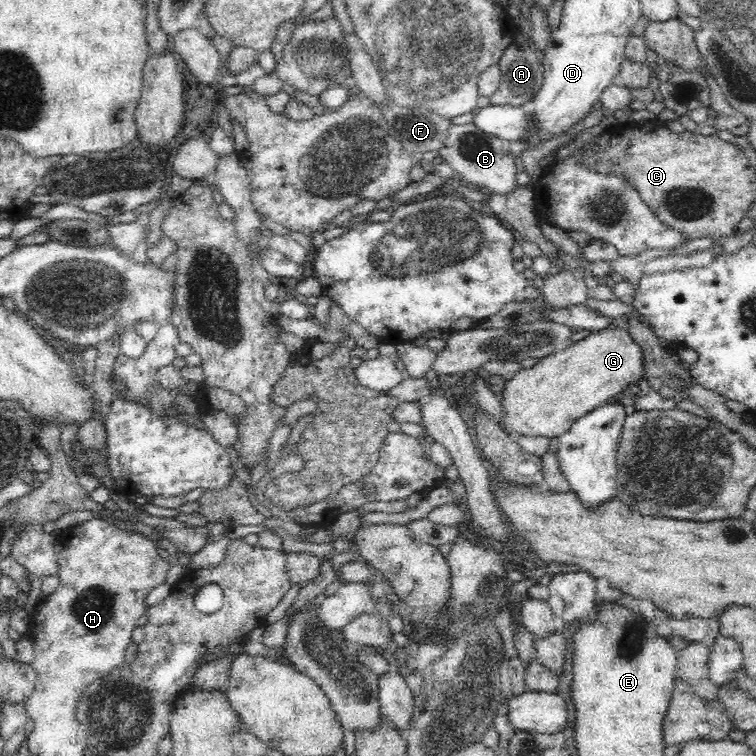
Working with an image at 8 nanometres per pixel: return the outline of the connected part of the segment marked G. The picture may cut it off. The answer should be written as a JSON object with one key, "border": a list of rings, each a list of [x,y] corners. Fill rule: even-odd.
{"border":[[[606,327],[589,331],[583,339],[572,343],[560,352],[548,354],[531,368],[522,368],[518,374],[506,380],[502,397],[498,397],[504,410],[500,423],[508,434],[544,435],[554,443],[558,435],[567,431],[578,418],[592,412],[594,408],[617,399],[622,390],[632,382],[645,378],[645,354],[642,346],[634,341],[629,331],[621,327]]]}

